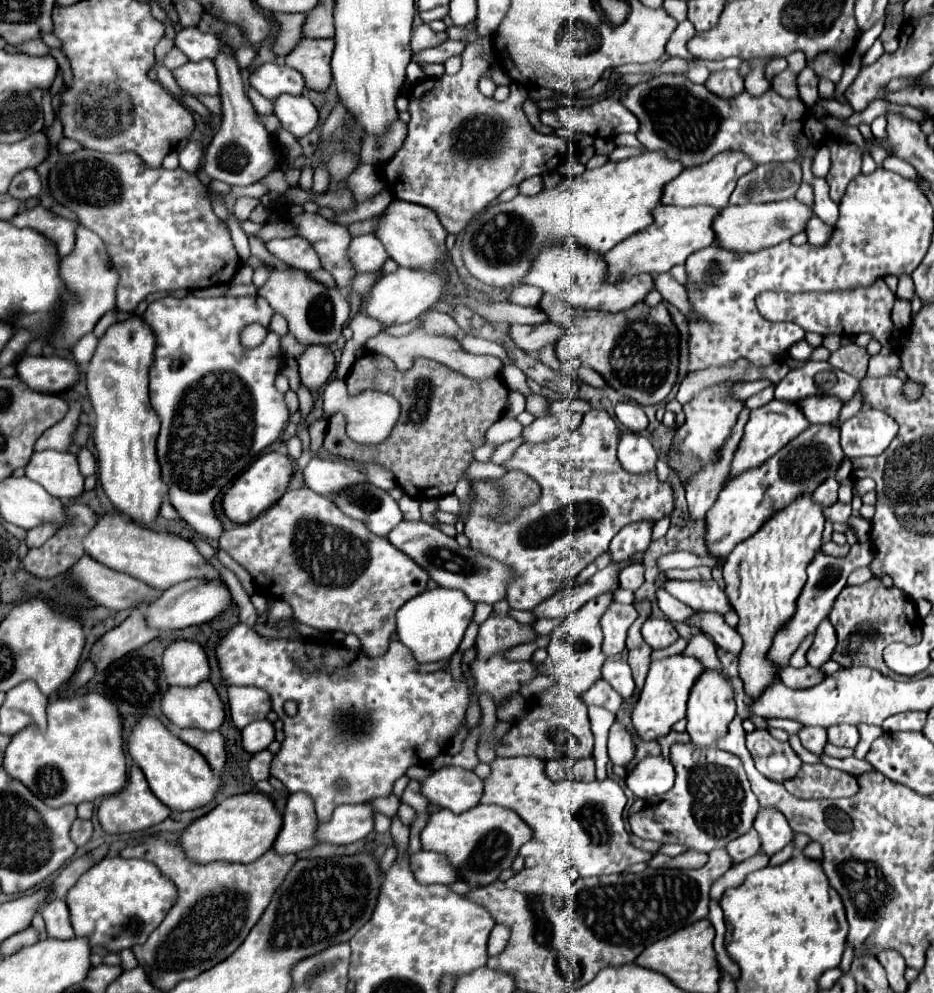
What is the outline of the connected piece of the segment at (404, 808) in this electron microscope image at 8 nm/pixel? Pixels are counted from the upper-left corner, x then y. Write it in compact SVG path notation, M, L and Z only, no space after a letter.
M404 803L400 805L400 809L398 809L398 819L400 819L404 825L410 827L410 825L416 821L416 817L418 817L418 815L416 815L416 809L412 809L410 805L404 805Z

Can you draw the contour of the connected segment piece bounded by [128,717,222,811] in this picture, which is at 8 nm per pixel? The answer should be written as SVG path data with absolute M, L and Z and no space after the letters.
M144 717L136 723L128 739L128 753L144 771L152 793L172 811L200 809L222 791L222 781L212 773L212 767L204 757L190 745L184 745L184 741L172 735L156 717Z

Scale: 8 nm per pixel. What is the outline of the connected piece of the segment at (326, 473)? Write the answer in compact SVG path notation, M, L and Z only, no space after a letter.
M312 459L308 463L308 467L304 469L304 479L312 491L332 501L338 497L338 493L342 493L342 489L366 482L366 477L359 471L342 463L318 461L318 459Z

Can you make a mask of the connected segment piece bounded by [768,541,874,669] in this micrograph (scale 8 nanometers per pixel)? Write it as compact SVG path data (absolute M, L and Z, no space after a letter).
M858 541L856 545L852 545L852 549L846 557L832 557L832 555L826 555L822 549L816 551L816 557L808 565L808 581L796 601L796 613L792 615L792 621L788 621L788 625L784 625L784 629L780 629L780 633L776 633L776 639L772 641L772 649L768 651L768 661L772 661L772 665L780 665L780 669L786 669L790 665L790 657L800 647L800 643L816 631L820 621L824 621L828 617L828 613L830 613L836 597L844 589L846 579L852 573L852 569L872 563L874 549L870 549L870 545L872 545L870 541Z

